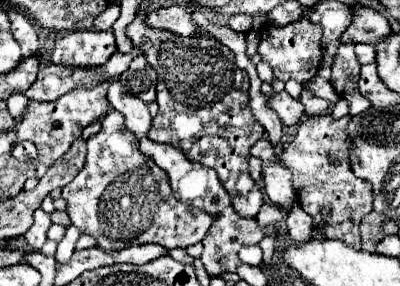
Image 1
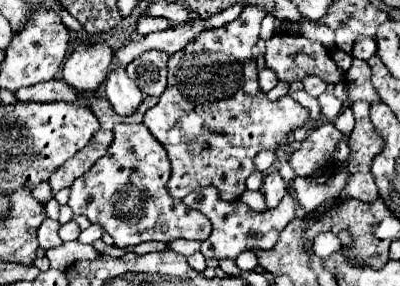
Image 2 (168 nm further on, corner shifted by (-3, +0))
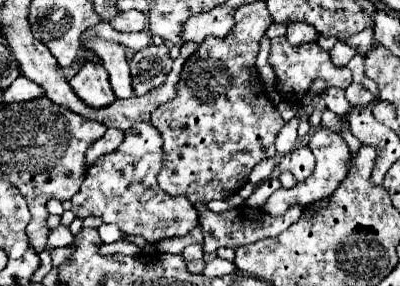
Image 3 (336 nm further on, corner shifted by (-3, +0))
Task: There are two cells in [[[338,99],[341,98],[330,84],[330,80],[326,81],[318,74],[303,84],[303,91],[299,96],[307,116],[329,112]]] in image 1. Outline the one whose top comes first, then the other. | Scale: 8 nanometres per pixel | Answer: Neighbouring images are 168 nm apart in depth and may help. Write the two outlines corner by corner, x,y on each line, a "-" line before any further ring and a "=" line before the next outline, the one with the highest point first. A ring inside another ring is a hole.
318,74
310,81
306,81
303,84
303,89
307,89
312,95
330,102
331,107
338,102
338,99
341,99
332,84
330,84
330,80
326,81
=
303,89
299,96
300,103
304,106
305,115
321,115
332,108
330,102
316,97
307,89

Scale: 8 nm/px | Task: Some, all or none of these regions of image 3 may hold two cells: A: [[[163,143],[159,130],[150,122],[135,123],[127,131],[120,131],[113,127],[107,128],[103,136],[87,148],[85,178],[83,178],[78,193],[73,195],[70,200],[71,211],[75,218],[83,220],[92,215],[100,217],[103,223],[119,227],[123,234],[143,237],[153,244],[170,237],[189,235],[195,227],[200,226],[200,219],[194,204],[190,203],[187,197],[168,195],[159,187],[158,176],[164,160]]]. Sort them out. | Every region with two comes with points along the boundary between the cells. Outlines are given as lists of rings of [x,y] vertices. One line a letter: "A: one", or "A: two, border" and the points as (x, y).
A: two, border (124, 131), (122, 141), (113, 150), (99, 156), (86, 168)

